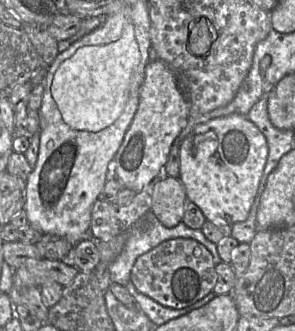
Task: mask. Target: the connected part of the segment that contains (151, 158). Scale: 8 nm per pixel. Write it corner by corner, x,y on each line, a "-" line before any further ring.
160,59
149,61
139,91
138,109
114,157
116,178
123,187
139,193
164,169
171,146
187,125
189,115
189,105
171,69

